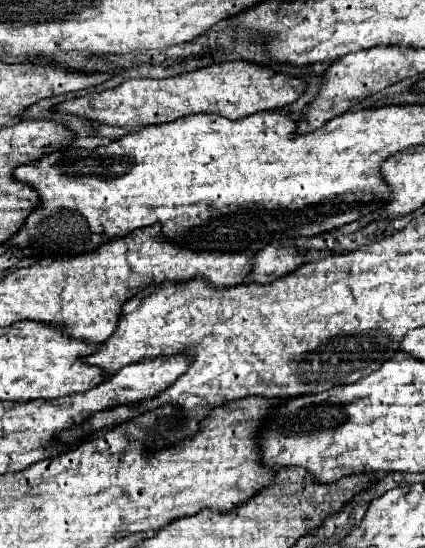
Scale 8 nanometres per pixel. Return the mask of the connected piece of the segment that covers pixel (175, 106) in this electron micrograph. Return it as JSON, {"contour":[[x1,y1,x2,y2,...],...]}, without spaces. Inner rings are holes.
{"contour":[[223,62,163,80,131,78,111,90,61,102,55,106,55,112,65,112,79,118,87,118,97,124,121,128,143,128,151,124,173,122,177,118,199,112,219,114,237,120,263,110,277,110,285,104,291,104,299,98,303,90,305,84,299,78,275,74,269,68,261,68,251,62]]}

